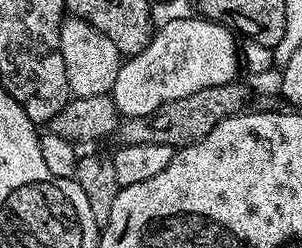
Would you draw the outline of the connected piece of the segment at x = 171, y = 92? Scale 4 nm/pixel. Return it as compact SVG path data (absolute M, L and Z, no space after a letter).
M202 17L169 21L154 32L152 39L141 53L128 58L120 66L117 81L113 81L113 89L109 92L111 100L119 110L123 119L145 117L155 114L155 110L163 103L177 101L181 97L189 97L189 93L197 93L201 89L209 89L213 85L225 85L236 78L241 71L240 52L237 50L237 39L231 28L221 23L212 23Z

